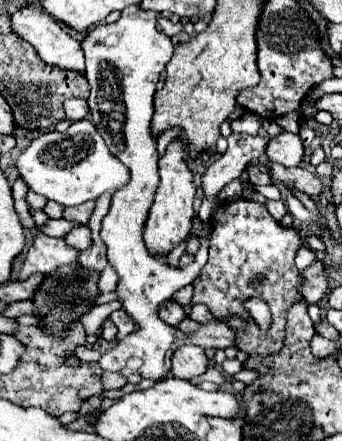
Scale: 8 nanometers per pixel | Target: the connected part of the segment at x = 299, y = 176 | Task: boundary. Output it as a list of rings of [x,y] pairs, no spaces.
[[[271,163],[269,173],[271,173],[271,179],[275,185],[291,185],[311,197],[321,195],[321,191],[323,191],[321,179],[303,167],[283,167],[279,163]]]

